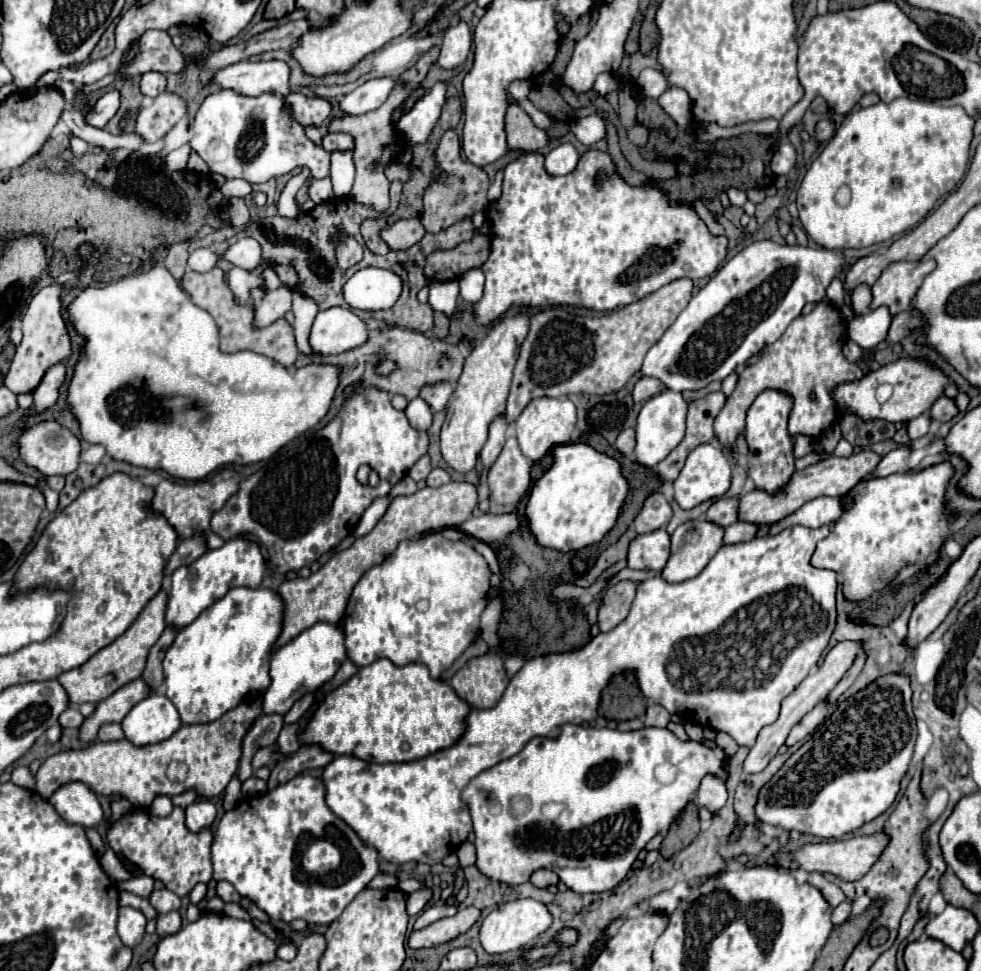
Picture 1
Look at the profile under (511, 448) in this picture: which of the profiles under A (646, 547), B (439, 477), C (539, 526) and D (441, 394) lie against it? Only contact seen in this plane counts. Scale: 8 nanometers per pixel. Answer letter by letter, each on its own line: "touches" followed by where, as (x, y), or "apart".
A: apart
B: apart
C: touches (529, 490)
D: apart

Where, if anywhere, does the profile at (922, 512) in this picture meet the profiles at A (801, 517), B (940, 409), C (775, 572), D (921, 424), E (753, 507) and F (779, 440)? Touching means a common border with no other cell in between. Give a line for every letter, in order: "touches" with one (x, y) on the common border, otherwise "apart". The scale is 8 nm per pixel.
A: touches (838, 516)
B: apart
C: touches (821, 567)
D: apart
E: touches (853, 487)
F: apart

